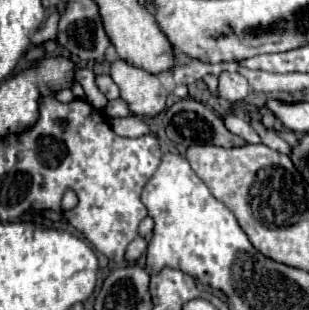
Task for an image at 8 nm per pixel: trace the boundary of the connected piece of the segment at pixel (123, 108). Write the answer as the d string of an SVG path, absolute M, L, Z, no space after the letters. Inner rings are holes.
M114 99L106 105L106 115L110 119L114 119L114 117L126 117L126 115L130 115L130 111L128 111L128 105L122 99Z

